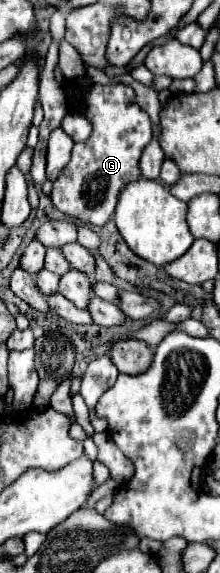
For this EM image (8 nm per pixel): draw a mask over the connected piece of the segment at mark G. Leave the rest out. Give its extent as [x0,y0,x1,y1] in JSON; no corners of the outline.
[50,84,152,226]

